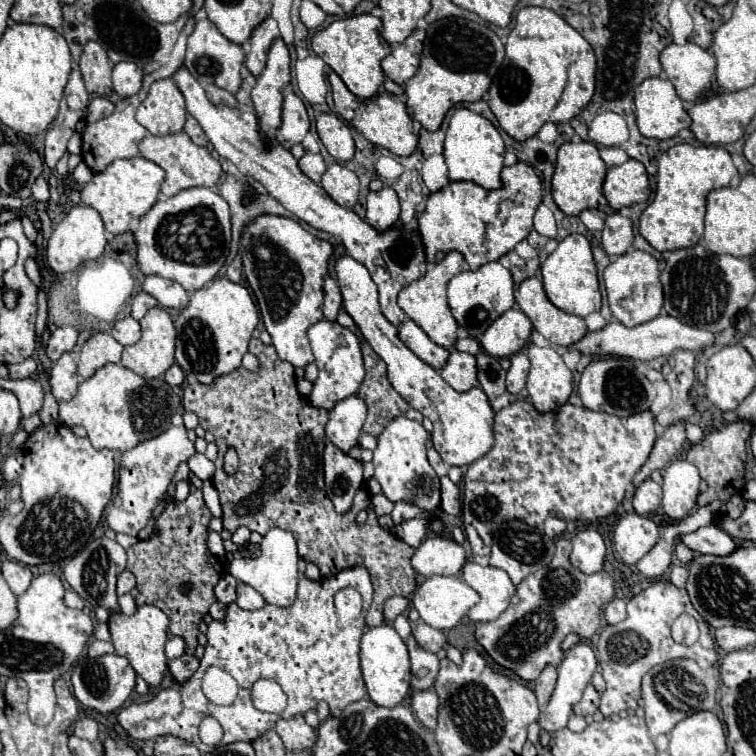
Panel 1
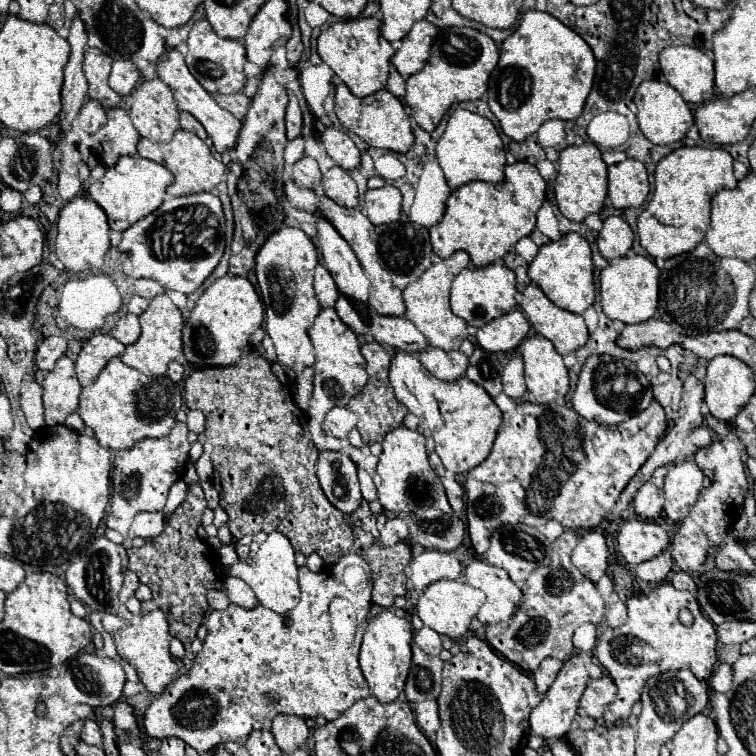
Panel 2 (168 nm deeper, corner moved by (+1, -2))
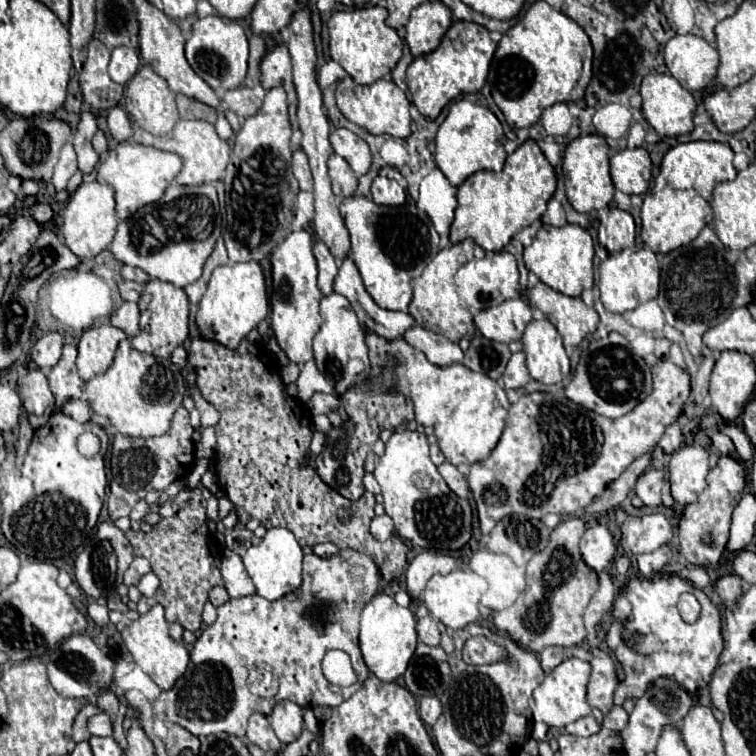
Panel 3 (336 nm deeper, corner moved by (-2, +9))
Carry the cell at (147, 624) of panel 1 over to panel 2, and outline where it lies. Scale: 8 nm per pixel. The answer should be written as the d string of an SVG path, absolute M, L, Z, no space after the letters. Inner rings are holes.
M161 610L143 614L137 624L123 626L119 632L113 634L113 640L115 640L117 652L121 654L121 658L137 668L141 682L145 684L145 688L151 694L161 694L165 690L165 686L177 678L179 664L175 662L175 658L169 652L169 642L171 642L169 622Z

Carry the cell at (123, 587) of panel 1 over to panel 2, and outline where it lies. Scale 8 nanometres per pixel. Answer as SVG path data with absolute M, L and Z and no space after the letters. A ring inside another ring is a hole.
M127 570L124 577L123 588L121 588L119 592L121 602L127 602L127 600L135 594L137 586L139 586L139 578L137 578L137 575L134 572Z

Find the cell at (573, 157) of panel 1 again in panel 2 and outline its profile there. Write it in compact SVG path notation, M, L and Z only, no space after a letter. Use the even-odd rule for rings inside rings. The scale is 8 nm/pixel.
M583 142L581 146L567 146L559 156L559 170L555 174L557 204L565 218L583 222L589 214L597 214L607 198L607 164L601 158L601 150L593 142Z

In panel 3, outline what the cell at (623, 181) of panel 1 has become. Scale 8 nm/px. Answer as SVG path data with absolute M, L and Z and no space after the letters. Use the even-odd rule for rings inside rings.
M644 147L624 149L610 157L610 175L614 187L628 195L642 195L652 177L652 161Z

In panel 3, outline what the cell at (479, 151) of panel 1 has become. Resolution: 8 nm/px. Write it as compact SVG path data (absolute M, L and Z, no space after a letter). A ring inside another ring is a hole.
M458 99L450 105L448 117L444 119L444 123L436 133L436 151L434 151L436 165L442 169L442 173L454 187L458 187L464 179L468 179L476 171L482 169L502 171L506 161L502 137L504 137L502 125L490 109L470 103L466 99Z

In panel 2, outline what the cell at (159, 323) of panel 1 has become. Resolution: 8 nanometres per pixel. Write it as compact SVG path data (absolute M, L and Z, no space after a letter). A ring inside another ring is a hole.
M161 294L161 296L151 300L149 308L139 316L139 320L141 320L141 336L135 344L127 346L121 360L127 366L137 368L139 372L143 372L147 376L163 376L163 374L167 374L169 362L183 358L183 350L181 350L183 314L179 308L173 306L173 302L165 294Z

